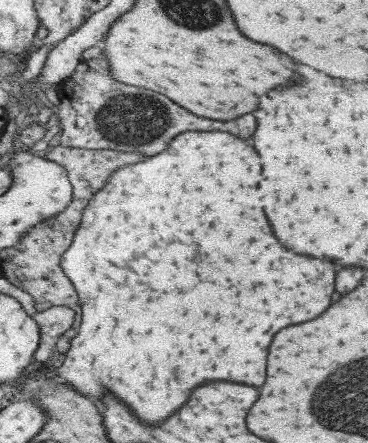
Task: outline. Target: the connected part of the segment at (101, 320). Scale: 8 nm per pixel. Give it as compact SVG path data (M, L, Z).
M192 131L192 133L184 133L176 137L172 141L172 147L168 147L168 151L162 151L156 157L148 157L146 161L132 163L132 167L124 165L108 179L108 183L88 204L82 225L76 232L75 241L63 257L63 270L67 272L79 292L84 313L84 323L81 323L78 334L72 339L71 349L66 353L63 364L57 369L57 374L65 379L66 384L72 385L84 396L96 399L95 401L102 401L106 393L112 393L118 399L124 399L124 403L128 403L128 407L132 407L132 411L136 411L136 415L140 415L144 423L158 425L166 421L168 417L172 417L180 407L184 407L190 401L194 389L206 383L228 381L228 379L232 383L252 383L254 387L262 387L266 383L266 365L268 365L268 355L270 355L268 347L272 345L274 335L290 325L306 323L320 317L332 305L332 295L336 293L338 271L334 263L312 259L306 255L296 255L282 247L282 243L276 239L264 215L264 203L260 203L258 175L262 175L260 155L246 141L230 133L222 133L222 131Z

